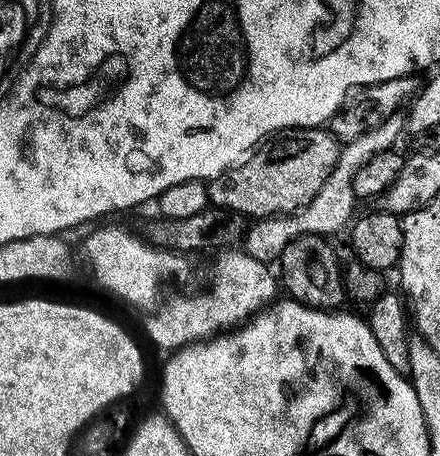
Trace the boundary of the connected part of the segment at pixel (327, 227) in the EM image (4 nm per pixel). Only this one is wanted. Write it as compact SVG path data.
M369 142L344 145L341 156L337 159L335 170L331 170L327 182L323 182L323 186L315 194L313 201L298 208L297 211L283 216L258 219L248 229L248 235L243 241L244 250L253 258L273 262L280 257L281 251L285 247L300 241L302 239L300 236L304 236L304 238L313 236L333 238L336 232L343 231L344 233L350 227L355 216L355 213L353 214L355 170L359 170L359 166L363 166L363 162L367 162L367 158L371 158L374 151L374 145L369 145Z

